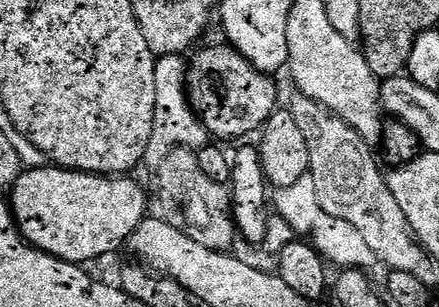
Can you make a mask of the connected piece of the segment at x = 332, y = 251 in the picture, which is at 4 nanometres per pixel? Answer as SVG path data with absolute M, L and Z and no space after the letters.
M303 178L298 180L298 184L292 184L290 188L275 191L274 210L296 236L308 242L324 257L325 263L333 267L336 265L337 268L369 268L368 266L377 265L374 252L370 252L366 240L362 240L362 235L351 224L330 216L330 212L326 212L322 204L318 204L318 192L314 192L312 178Z

